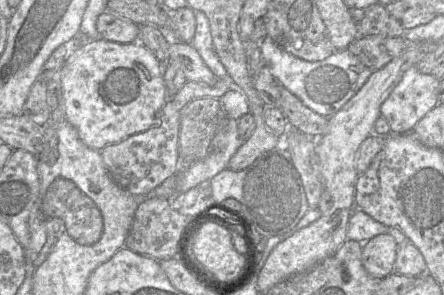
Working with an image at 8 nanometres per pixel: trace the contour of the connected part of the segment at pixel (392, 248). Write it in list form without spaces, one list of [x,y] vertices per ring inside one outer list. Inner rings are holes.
[[[380,234],[362,243],[362,263],[367,273],[376,279],[392,274],[397,248],[390,234]]]

